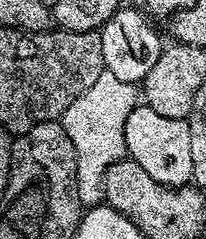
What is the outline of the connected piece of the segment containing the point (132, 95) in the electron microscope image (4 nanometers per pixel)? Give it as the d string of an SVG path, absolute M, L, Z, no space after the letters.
M104 70L97 82L87 88L61 117L61 125L75 147L76 178L81 206L96 207L104 201L104 175L110 166L127 156L126 121L137 105L137 86L123 83L108 70Z

